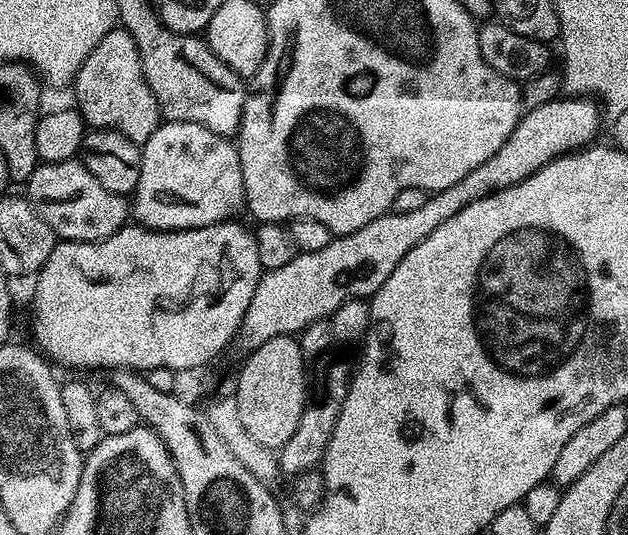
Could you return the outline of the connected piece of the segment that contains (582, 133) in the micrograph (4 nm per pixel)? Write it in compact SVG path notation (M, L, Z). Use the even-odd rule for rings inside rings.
M570 95L551 100L537 108L529 108L521 115L520 121L516 123L516 129L510 134L510 138L506 138L506 142L502 142L500 149L494 154L490 154L490 158L486 158L486 162L482 162L482 166L474 166L474 170L470 170L470 174L466 174L466 178L462 178L462 182L458 182L454 186L446 186L446 190L441 192L431 193L428 200L422 202L422 206L418 206L418 210L410 210L409 212L389 210L383 216L374 218L374 222L366 222L366 226L362 226L362 230L354 230L345 236L333 238L326 246L322 246L322 250L297 251L294 262L286 262L286 266L267 269L261 275L258 286L254 290L254 298L250 298L250 306L246 306L244 320L240 323L238 344L240 340L241 353L250 353L259 344L270 342L270 338L275 336L299 334L311 323L329 319L334 314L334 310L338 310L338 306L342 306L342 302L363 300L375 296L376 291L382 286L382 282L386 282L386 278L390 278L390 274L394 274L394 266L398 266L398 262L402 262L402 258L406 258L406 254L410 254L410 250L414 250L414 246L418 246L418 242L422 242L422 238L434 234L434 230L438 230L438 226L442 226L442 222L446 222L446 218L454 218L454 214L458 214L458 210L470 206L470 202L478 202L491 192L501 192L526 178L530 178L530 174L542 170L544 164L558 159L559 156L589 147L595 141L592 139L595 138L596 131L600 128L599 111L601 112L601 109L595 99Z

